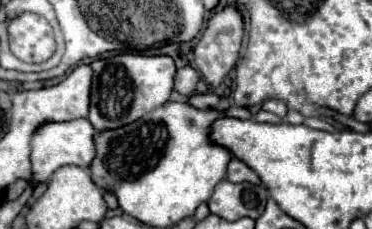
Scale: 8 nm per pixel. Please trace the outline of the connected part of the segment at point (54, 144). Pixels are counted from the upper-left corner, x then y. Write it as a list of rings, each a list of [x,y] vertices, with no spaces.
[[[73,119],[73,121],[65,121],[65,123],[45,123],[43,127],[39,127],[39,131],[35,131],[35,135],[33,135],[33,153],[31,153],[33,177],[31,181],[28,181],[27,189],[17,199],[19,201],[17,211],[27,205],[35,185],[48,181],[59,167],[77,165],[77,167],[87,169],[95,157],[93,137],[95,137],[95,129],[91,127],[91,123],[87,123],[87,119]]]

